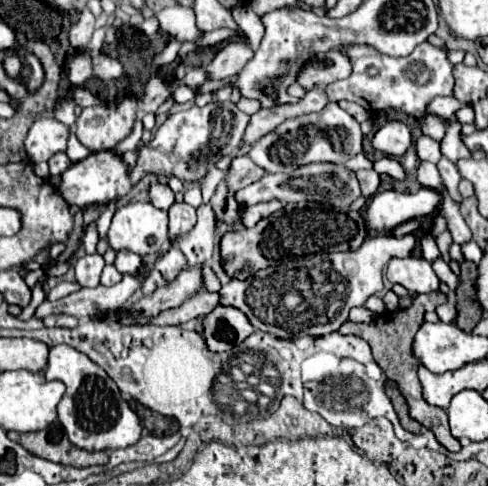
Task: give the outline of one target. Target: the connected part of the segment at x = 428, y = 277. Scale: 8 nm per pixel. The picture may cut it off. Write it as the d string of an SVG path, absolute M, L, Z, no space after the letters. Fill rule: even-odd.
M393 257L387 265L387 279L391 283L403 285L409 293L431 293L439 289L439 279L435 271L431 269L431 263L423 257L405 257L397 259Z

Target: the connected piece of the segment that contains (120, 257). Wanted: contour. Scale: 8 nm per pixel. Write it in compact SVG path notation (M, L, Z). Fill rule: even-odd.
M121 249L121 251L117 251L117 257L115 257L113 265L119 269L119 273L135 273L141 265L141 257L137 253Z

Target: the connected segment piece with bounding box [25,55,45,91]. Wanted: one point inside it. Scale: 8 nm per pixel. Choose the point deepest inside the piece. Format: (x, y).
(36, 78)

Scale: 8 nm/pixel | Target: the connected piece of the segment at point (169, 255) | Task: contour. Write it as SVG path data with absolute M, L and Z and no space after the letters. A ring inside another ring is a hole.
M179 247L175 249L169 249L157 263L155 263L155 269L161 271L163 279L165 281L173 281L177 277L179 271L183 271L187 267L187 261L185 261L185 255L179 251Z

